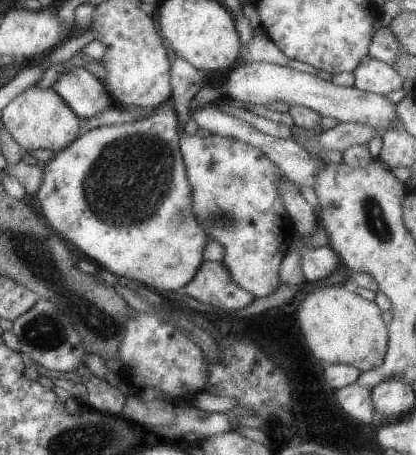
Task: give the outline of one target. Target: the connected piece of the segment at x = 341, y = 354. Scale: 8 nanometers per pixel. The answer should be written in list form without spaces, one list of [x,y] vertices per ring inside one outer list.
[[[342,286],[313,288],[310,293],[304,295],[304,299],[300,301],[296,315],[294,315],[311,356],[315,360],[324,361],[324,363],[351,365],[359,372],[365,372],[382,365],[388,345],[388,331],[387,325],[380,318],[382,311],[374,301],[365,300],[354,292],[346,291]]]

